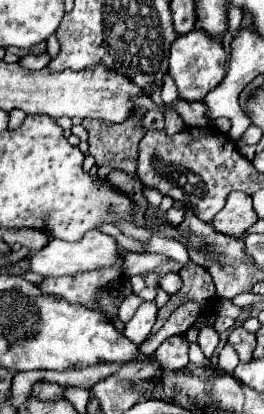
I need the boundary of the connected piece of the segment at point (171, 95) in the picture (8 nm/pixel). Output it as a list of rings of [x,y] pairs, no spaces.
[[[167,73],[167,77],[163,79],[163,89],[161,89],[161,99],[169,105],[169,103],[173,103],[175,99],[177,99],[177,87],[175,87],[175,83],[173,83],[173,79],[169,77],[169,73]]]

